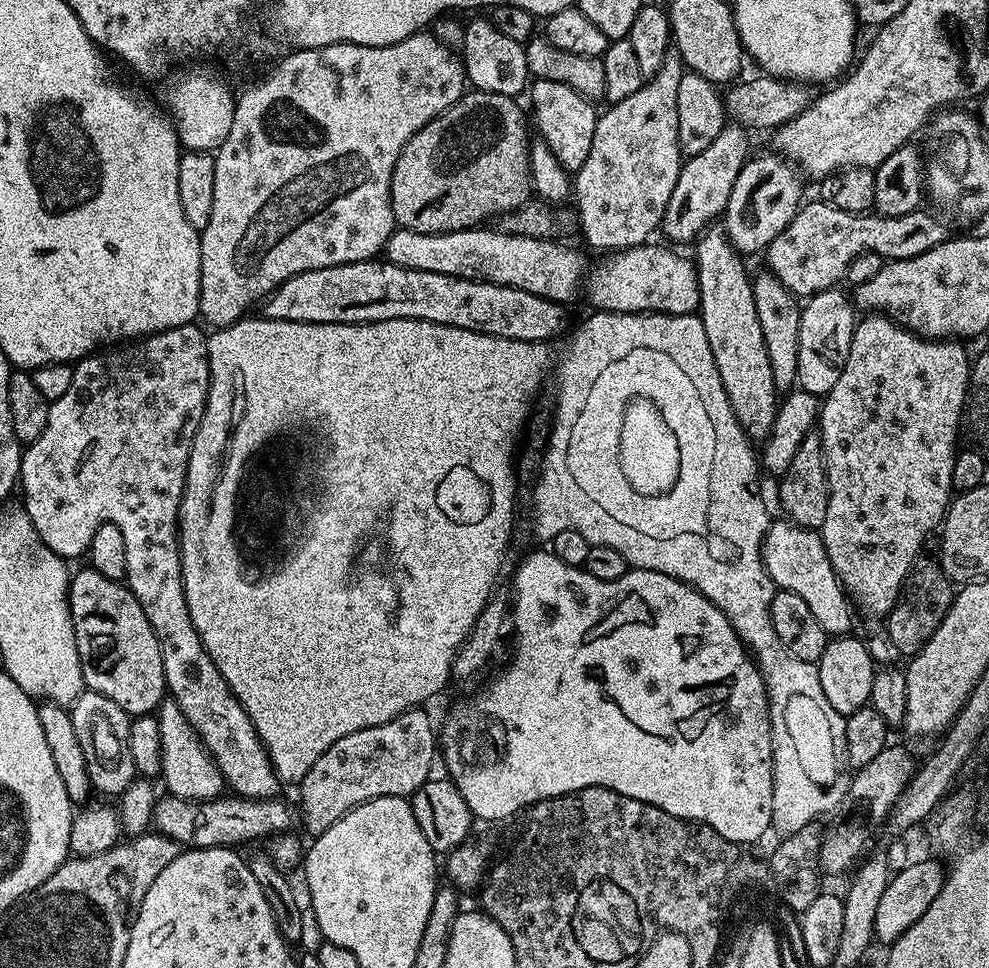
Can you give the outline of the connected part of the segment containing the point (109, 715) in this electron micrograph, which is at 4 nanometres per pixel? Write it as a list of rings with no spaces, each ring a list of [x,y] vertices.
[[[87,690],[70,705],[70,711],[74,731],[78,733],[78,742],[82,746],[82,754],[86,754],[86,768],[93,789],[97,793],[105,792],[112,798],[119,798],[126,786],[130,786],[130,782],[138,776],[134,757],[130,754],[132,720],[128,712],[122,710],[118,702],[110,702],[110,698]]]

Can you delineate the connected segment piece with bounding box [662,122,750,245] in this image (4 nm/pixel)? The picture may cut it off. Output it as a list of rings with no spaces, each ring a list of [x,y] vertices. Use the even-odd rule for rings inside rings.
[[[729,123],[722,134],[702,150],[702,154],[689,156],[681,163],[678,182],[674,182],[674,194],[670,194],[670,202],[666,202],[662,225],[662,232],[673,240],[673,245],[691,245],[704,235],[715,216],[716,219],[723,217],[724,208],[730,202],[730,190],[734,190],[734,178],[738,178],[742,166],[750,159],[748,136],[739,124]]]

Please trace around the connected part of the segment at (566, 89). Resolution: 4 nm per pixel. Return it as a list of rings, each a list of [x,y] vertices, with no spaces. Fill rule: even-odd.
[[[533,79],[530,84],[530,93],[532,92],[532,112],[530,108],[530,116],[534,121],[534,128],[540,131],[539,139],[546,145],[546,147],[550,150],[550,154],[554,154],[554,158],[558,158],[558,162],[564,167],[565,172],[569,174],[575,174],[583,164],[586,163],[586,158],[590,154],[590,142],[594,142],[594,130],[596,129],[596,121],[598,119],[598,108],[593,101],[588,100],[582,94],[578,94],[578,90],[570,90],[570,86],[562,86],[562,82],[550,82],[549,80],[537,80]]]

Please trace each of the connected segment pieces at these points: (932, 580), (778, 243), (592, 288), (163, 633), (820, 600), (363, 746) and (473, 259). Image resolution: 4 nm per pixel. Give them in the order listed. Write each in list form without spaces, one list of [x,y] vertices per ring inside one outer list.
[[[917,559],[908,571],[908,577],[900,587],[900,597],[886,617],[890,642],[894,642],[900,653],[908,658],[915,656],[916,651],[934,634],[934,630],[938,630],[942,618],[950,610],[954,595],[953,581],[940,567],[939,559],[924,559]]]
[[[819,198],[813,200],[813,204],[801,203],[792,221],[782,230],[782,234],[778,234],[778,238],[774,238],[774,242],[770,242],[770,246],[766,249],[767,271],[774,273],[778,282],[782,282],[782,286],[786,286],[786,290],[790,290],[797,298],[807,298],[816,292],[837,287],[847,277],[850,262],[863,252],[878,254],[886,262],[914,258],[918,254],[926,254],[926,250],[938,246],[946,239],[943,222],[938,217],[924,212],[925,210],[917,210],[901,216],[882,216],[872,212],[838,210],[832,204],[825,204]]]
[[[645,242],[625,252],[614,252],[600,258],[588,276],[588,300],[593,309],[601,312],[661,312],[667,316],[690,316],[699,309],[700,287],[695,263],[679,256],[671,247],[659,248],[653,242]]]
[[[193,322],[183,324],[177,328],[171,328],[165,332],[154,332],[151,336],[143,337],[139,340],[121,343],[119,346],[109,347],[107,350],[97,350],[91,356],[85,356],[74,367],[74,379],[70,382],[70,387],[66,389],[66,394],[62,398],[51,401],[48,405],[48,417],[46,418],[46,430],[42,430],[42,438],[38,438],[34,443],[27,445],[23,449],[20,458],[20,478],[19,487],[24,487],[24,501],[22,507],[28,513],[30,522],[34,530],[40,535],[40,540],[54,554],[65,558],[71,556],[83,557],[86,552],[86,542],[94,538],[94,530],[103,524],[113,524],[122,530],[122,538],[126,538],[126,566],[128,574],[126,583],[128,589],[138,598],[150,626],[154,630],[156,637],[160,639],[160,649],[162,650],[162,666],[166,674],[168,692],[171,699],[175,700],[178,707],[186,714],[190,726],[200,735],[200,741],[206,746],[206,750],[212,755],[212,761],[218,766],[218,770],[224,775],[224,783],[235,795],[245,798],[272,798],[282,787],[282,781],[272,768],[272,760],[268,756],[268,751],[264,748],[264,743],[260,741],[260,735],[254,730],[254,722],[250,722],[250,714],[238,702],[238,698],[230,690],[226,678],[214,666],[206,646],[202,646],[202,638],[198,638],[198,630],[194,630],[194,622],[190,620],[190,610],[186,604],[186,594],[184,593],[184,583],[182,582],[182,562],[180,561],[180,503],[184,497],[184,487],[186,486],[186,474],[188,473],[188,463],[190,462],[190,450],[196,437],[198,426],[202,422],[204,407],[208,401],[208,379],[210,378],[210,366],[208,365],[208,336],[205,329],[199,323]]]
[[[787,518],[779,519],[769,523],[764,546],[760,549],[764,569],[770,574],[772,583],[777,589],[801,596],[829,637],[849,635],[853,631],[854,604],[830,562],[830,554],[826,554],[826,546],[819,531],[798,526]]]
[[[417,706],[409,708],[398,718],[394,718],[390,722],[386,722],[382,726],[370,726],[366,730],[358,730],[354,734],[346,734],[346,738],[338,738],[338,742],[334,742],[334,746],[330,746],[330,750],[326,750],[326,754],[322,754],[322,758],[318,758],[318,762],[314,762],[314,766],[310,766],[310,770],[298,782],[300,788],[300,808],[298,804],[298,812],[304,815],[304,828],[309,832],[309,837],[315,838],[321,836],[326,830],[330,830],[330,826],[334,826],[334,822],[338,822],[344,817],[347,812],[354,810],[360,804],[370,802],[379,796],[403,796],[405,798],[411,797],[413,792],[418,791],[423,784],[433,775],[432,763],[437,763],[438,760],[438,732],[434,727],[432,729],[432,720],[424,713],[423,707]]]
[[[477,226],[447,232],[422,234],[409,228],[397,227],[386,245],[386,259],[410,270],[430,270],[430,274],[450,274],[467,280],[485,280],[505,284],[548,300],[569,302],[580,292],[584,280],[584,256],[558,244],[555,239],[514,236],[492,226]]]

